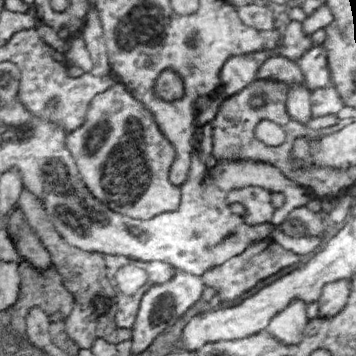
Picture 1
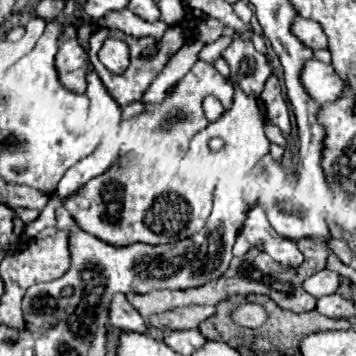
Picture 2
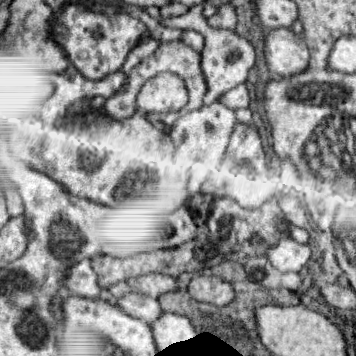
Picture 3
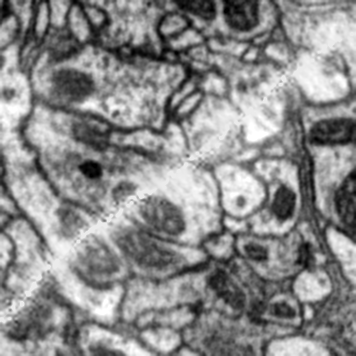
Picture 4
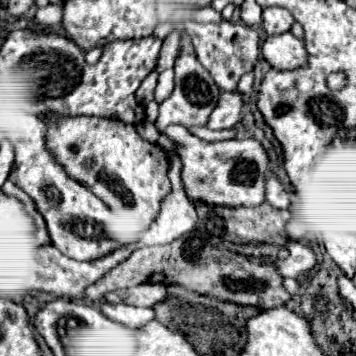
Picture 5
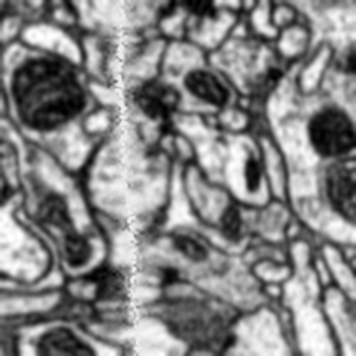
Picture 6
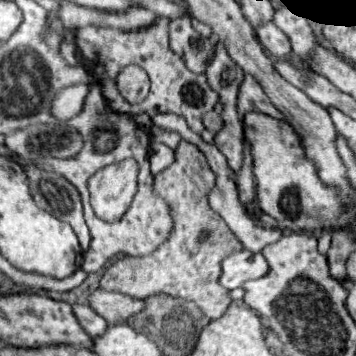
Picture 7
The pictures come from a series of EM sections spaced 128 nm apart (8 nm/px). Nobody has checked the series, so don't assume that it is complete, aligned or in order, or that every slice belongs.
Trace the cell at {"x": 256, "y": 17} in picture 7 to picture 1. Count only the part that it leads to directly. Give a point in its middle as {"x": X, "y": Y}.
{"x": 334, "y": 296}

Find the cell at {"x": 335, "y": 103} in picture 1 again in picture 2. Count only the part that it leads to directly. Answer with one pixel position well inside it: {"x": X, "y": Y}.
{"x": 142, "y": 6}

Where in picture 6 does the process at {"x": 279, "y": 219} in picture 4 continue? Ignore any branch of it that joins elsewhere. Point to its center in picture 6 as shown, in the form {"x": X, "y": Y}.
{"x": 239, "y": 163}

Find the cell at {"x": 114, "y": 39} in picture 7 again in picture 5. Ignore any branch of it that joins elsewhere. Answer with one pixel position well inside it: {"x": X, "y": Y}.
{"x": 194, "y": 96}

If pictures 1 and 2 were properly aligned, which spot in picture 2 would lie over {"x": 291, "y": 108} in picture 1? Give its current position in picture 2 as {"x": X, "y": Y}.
{"x": 134, "y": 28}

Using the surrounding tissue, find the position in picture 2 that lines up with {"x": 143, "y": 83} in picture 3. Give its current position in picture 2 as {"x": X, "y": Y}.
{"x": 159, "y": 104}

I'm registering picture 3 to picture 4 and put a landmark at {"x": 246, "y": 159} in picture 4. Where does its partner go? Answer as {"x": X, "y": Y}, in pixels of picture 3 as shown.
{"x": 196, "y": 117}

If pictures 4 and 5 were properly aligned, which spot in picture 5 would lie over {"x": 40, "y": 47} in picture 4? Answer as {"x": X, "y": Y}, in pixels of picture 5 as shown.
{"x": 14, "y": 36}

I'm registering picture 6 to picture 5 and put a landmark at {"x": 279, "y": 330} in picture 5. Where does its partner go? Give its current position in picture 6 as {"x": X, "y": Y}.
{"x": 274, "y": 337}

